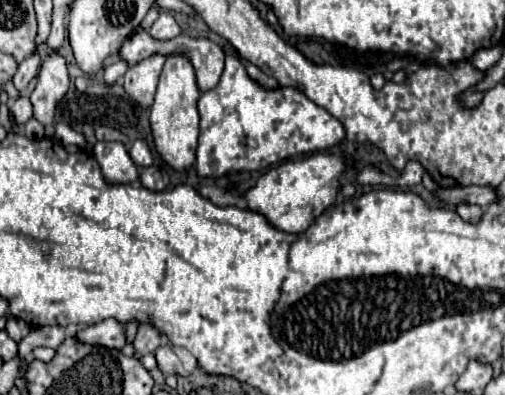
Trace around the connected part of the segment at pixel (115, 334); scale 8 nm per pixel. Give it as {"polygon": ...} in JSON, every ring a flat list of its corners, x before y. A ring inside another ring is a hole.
{"polygon":[[105,319,101,323,95,323,95,325,79,331,77,337,83,343,103,345,103,347,111,347,111,349,123,349,127,343,125,325,119,323,117,319]]}

